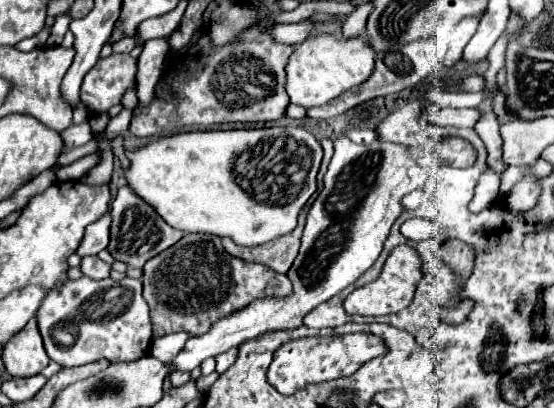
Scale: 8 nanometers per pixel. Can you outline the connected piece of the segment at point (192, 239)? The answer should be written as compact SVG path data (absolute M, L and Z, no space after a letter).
M186 234L168 252L154 256L144 266L144 300L150 306L154 338L170 332L186 330L204 334L216 320L228 316L236 308L248 306L256 298L286 296L292 292L288 276L274 272L264 264L254 264L230 256L218 236Z

